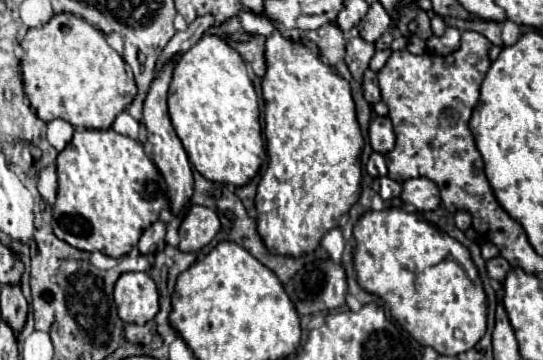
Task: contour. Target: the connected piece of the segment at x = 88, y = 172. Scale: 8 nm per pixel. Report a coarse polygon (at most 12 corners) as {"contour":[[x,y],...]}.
{"contour":[[76,130],[54,234],[128,254],[170,206],[142,144]]}

